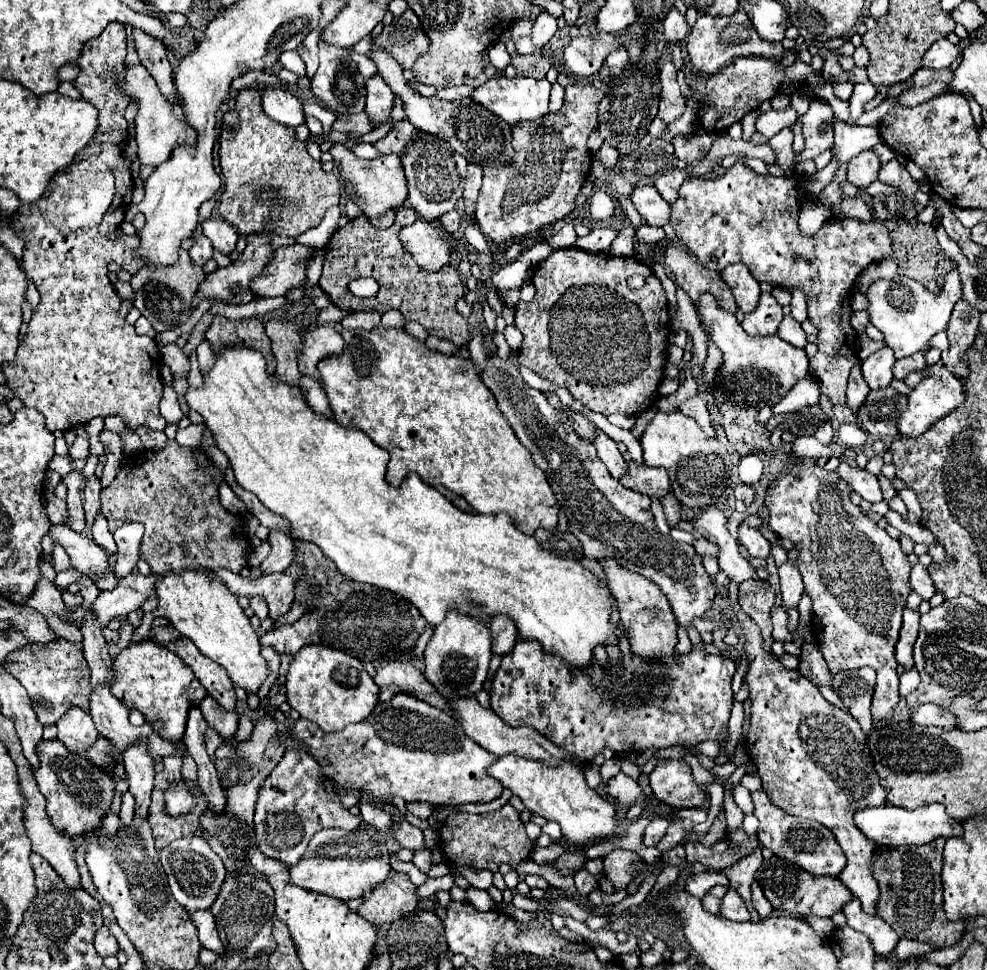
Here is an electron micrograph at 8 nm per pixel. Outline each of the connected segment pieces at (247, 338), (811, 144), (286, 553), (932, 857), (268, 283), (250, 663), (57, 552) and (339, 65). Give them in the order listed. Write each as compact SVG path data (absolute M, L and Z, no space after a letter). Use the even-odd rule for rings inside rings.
M215 316L205 338L211 342L213 352L217 352L223 346L247 346L259 350L267 362L267 372L275 374L277 362L271 352L271 342L265 334L263 322L259 318L227 320L223 316Z
M813 100L803 120L805 150L795 156L795 162L815 158L833 146L833 110L829 104Z
M269 530L269 538L267 542L271 544L271 552L269 556L261 562L263 574L271 574L271 572L283 572L291 560L293 560L293 538L291 532L273 532Z
M933 840L931 844L917 846L917 848L877 848L875 850L875 864L873 876L879 882L879 902L877 914L901 936L909 940L927 942L935 948L949 948L963 936L963 922L949 922L943 912L943 884L941 884L941 868L943 868L943 846L945 840Z
M291 244L281 246L273 252L271 262L263 268L263 272L251 282L251 290L257 298L285 296L291 288L305 284L307 258L313 248Z
M185 570L179 574L169 572L157 582L157 596L159 608L155 616L169 618L173 628L189 638L201 650L201 654L223 666L233 686L239 686L249 694L259 692L269 674L269 666L259 652L261 644L249 618L239 606L237 596L231 594L225 584L211 578L207 570Z
M55 544L55 550L53 550L53 568L55 568L55 572L71 568L69 556L67 556L67 552L59 544Z
M319 42L319 70L311 78L311 92L319 98L321 106L327 110L333 110L341 116L353 116L359 114L365 108L365 86L363 86L363 76L357 70L357 64L351 60L349 50L331 46L327 42Z

